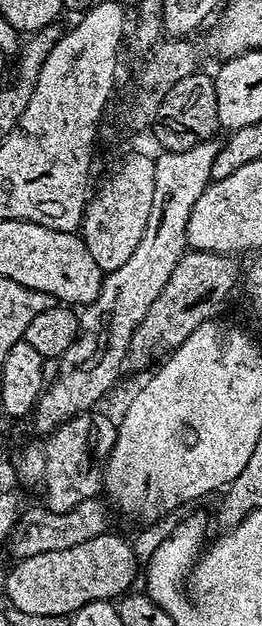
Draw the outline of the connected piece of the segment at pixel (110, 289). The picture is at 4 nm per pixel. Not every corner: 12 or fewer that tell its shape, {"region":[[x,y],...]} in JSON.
{"region":[[220,143],[155,156],[142,241],[79,312],[40,433],[91,407],[186,252]]}

